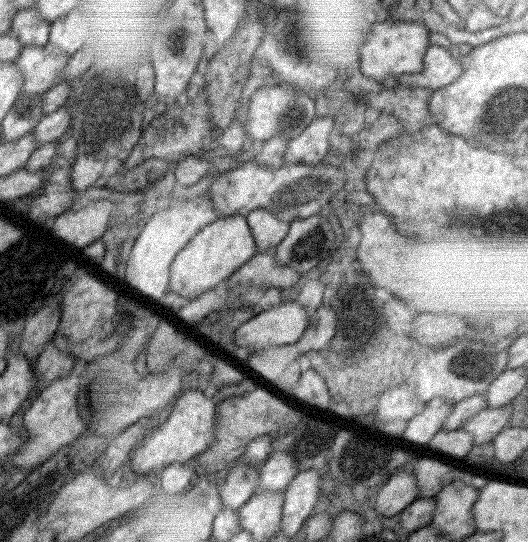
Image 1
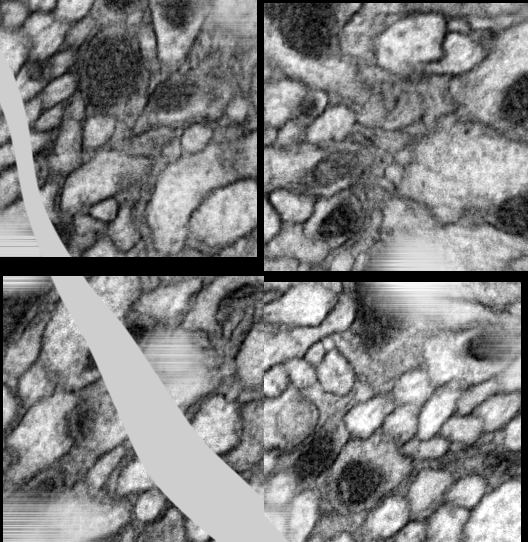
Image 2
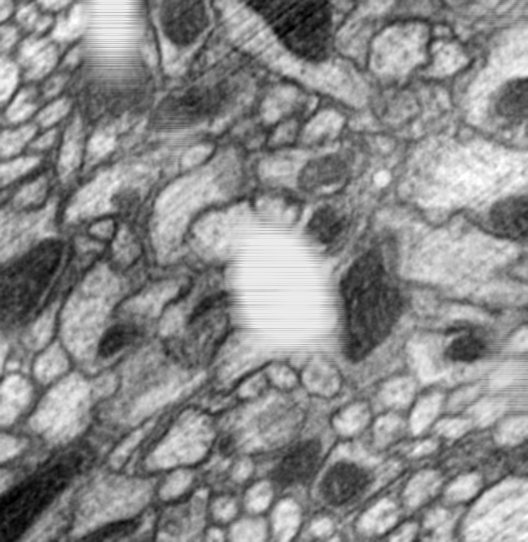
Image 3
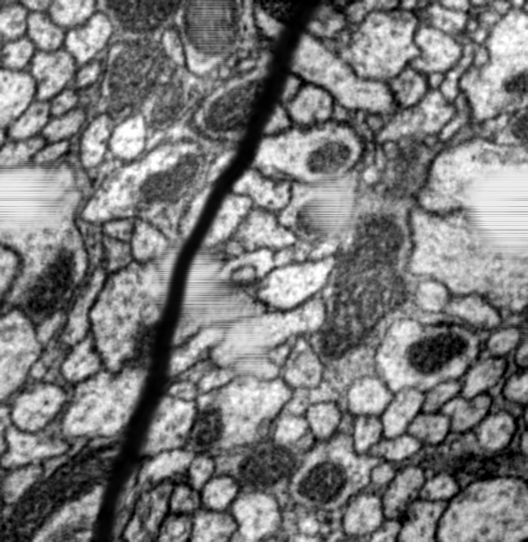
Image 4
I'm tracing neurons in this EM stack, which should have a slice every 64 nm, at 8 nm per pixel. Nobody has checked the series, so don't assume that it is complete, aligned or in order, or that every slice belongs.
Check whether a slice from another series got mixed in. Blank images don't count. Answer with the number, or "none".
none

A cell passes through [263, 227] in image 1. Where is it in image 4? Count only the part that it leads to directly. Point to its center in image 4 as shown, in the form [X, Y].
[268, 195]

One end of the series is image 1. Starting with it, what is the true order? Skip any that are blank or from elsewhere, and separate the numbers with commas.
1, 2, 3, 4

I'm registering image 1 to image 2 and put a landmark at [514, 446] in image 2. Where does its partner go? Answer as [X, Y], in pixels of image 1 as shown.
[504, 458]

